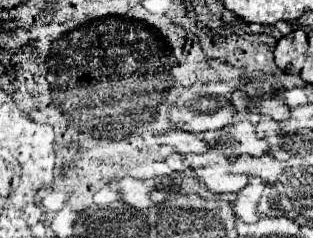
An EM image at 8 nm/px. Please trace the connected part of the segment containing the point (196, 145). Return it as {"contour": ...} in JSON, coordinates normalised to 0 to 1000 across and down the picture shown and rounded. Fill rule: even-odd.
{"contour":[[[543,550],[537,559],[543,609],[569,634],[569,643],[665,643],[665,609],[633,584],[613,559],[588,559],[588,550]]]}

